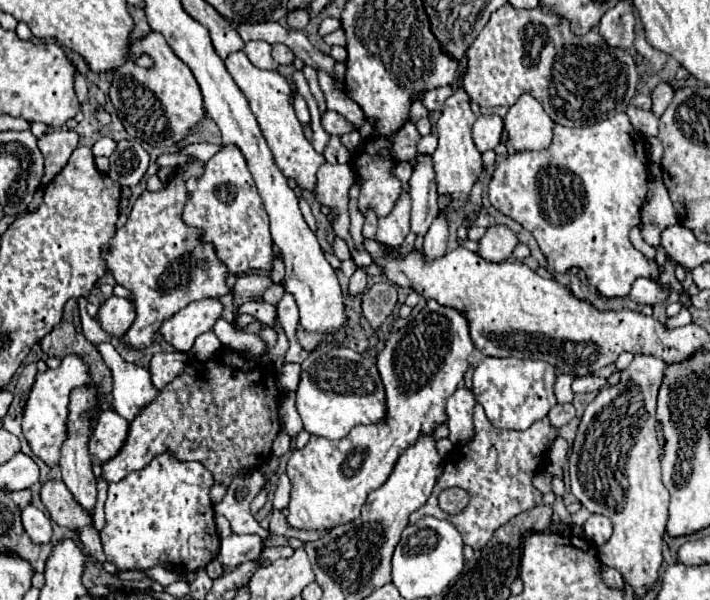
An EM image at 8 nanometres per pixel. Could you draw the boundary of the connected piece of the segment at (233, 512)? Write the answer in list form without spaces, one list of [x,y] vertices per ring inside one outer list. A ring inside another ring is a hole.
[[[261,469],[257,471],[239,471],[233,479],[233,483],[227,487],[227,493],[221,503],[215,505],[217,513],[223,513],[233,533],[245,535],[245,533],[259,533],[261,538],[266,539],[272,536],[268,529],[263,529],[251,515],[249,505],[255,495],[265,487],[265,475]]]

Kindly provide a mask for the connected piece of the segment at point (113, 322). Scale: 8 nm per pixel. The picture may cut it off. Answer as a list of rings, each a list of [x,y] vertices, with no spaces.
[[[109,297],[97,313],[97,321],[103,331],[107,331],[111,337],[121,337],[133,323],[135,309],[129,299],[121,297]]]

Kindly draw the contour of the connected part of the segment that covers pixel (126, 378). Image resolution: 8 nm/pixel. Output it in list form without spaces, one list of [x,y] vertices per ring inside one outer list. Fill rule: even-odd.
[[[101,343],[99,353],[113,373],[113,409],[127,421],[133,421],[133,417],[157,397],[149,371],[125,361],[111,343]]]

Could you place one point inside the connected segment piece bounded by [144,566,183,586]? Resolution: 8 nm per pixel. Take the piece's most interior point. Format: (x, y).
(164, 577)

